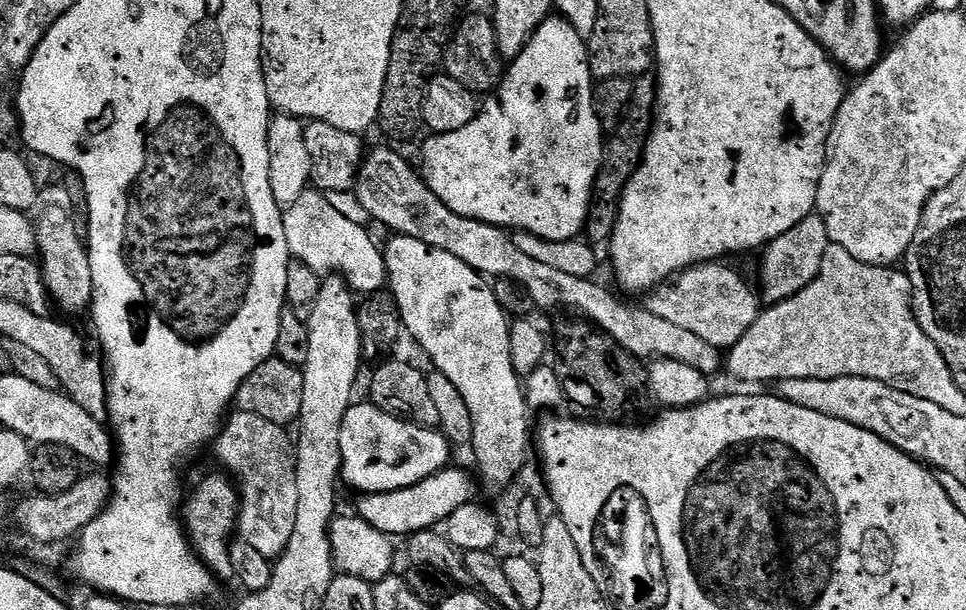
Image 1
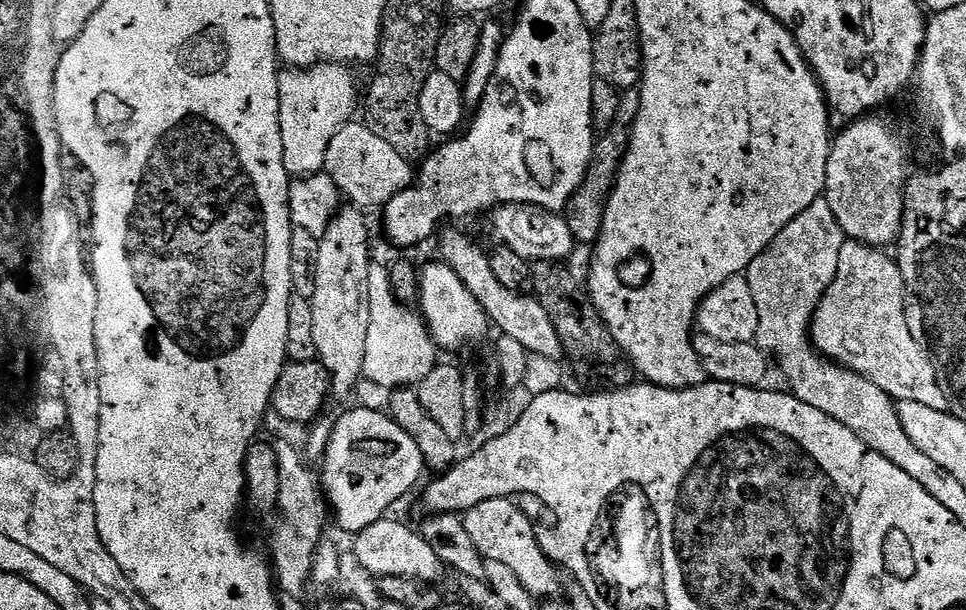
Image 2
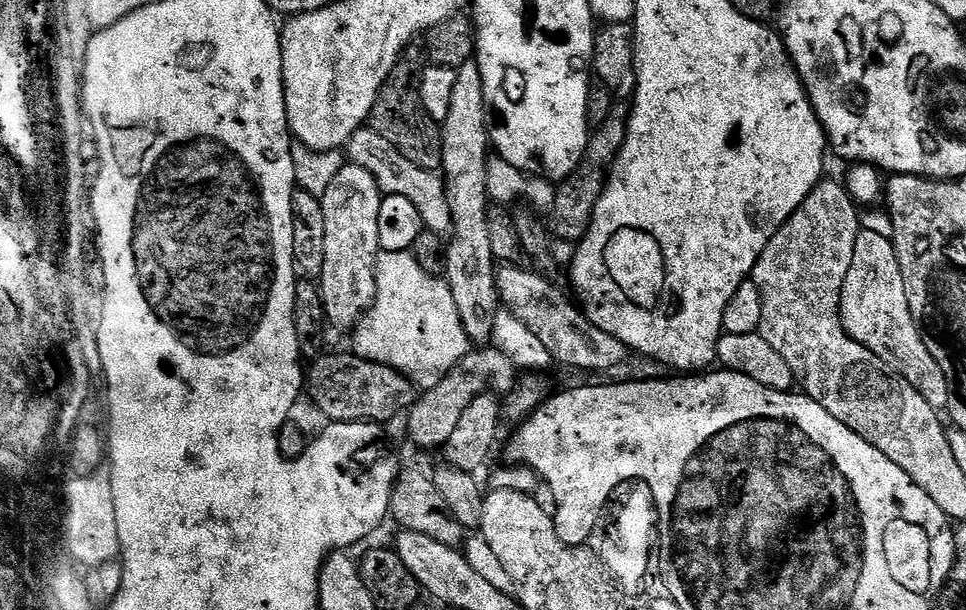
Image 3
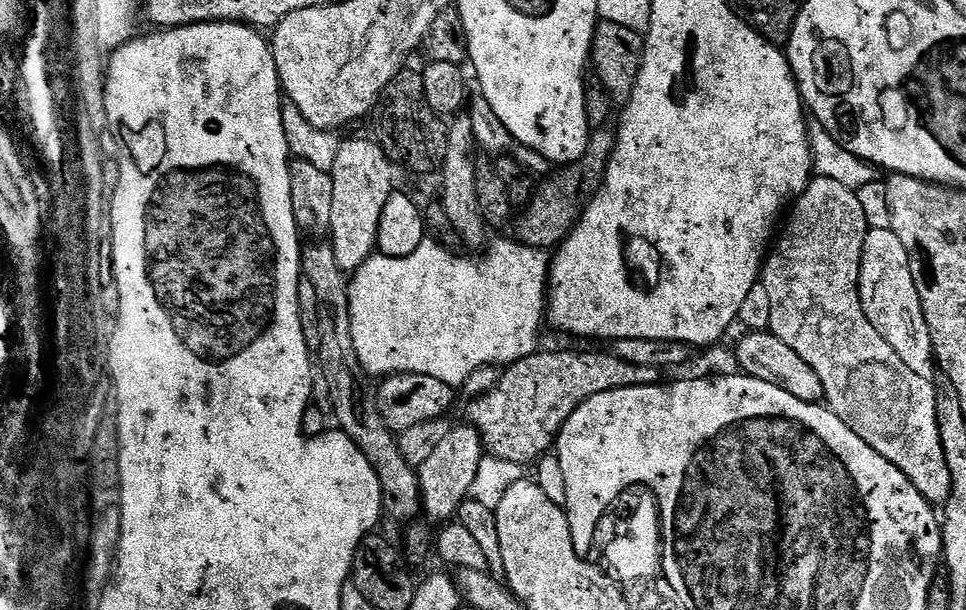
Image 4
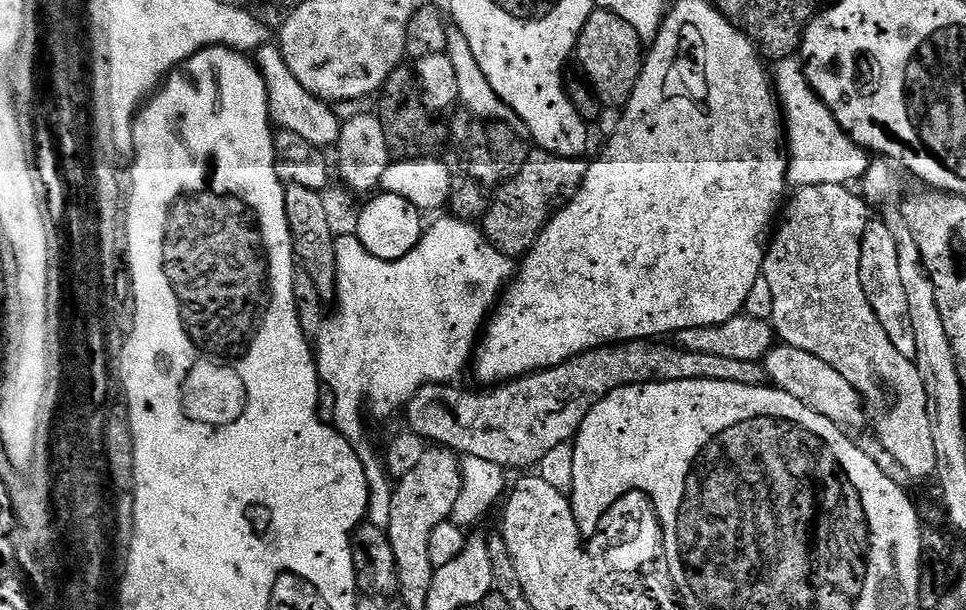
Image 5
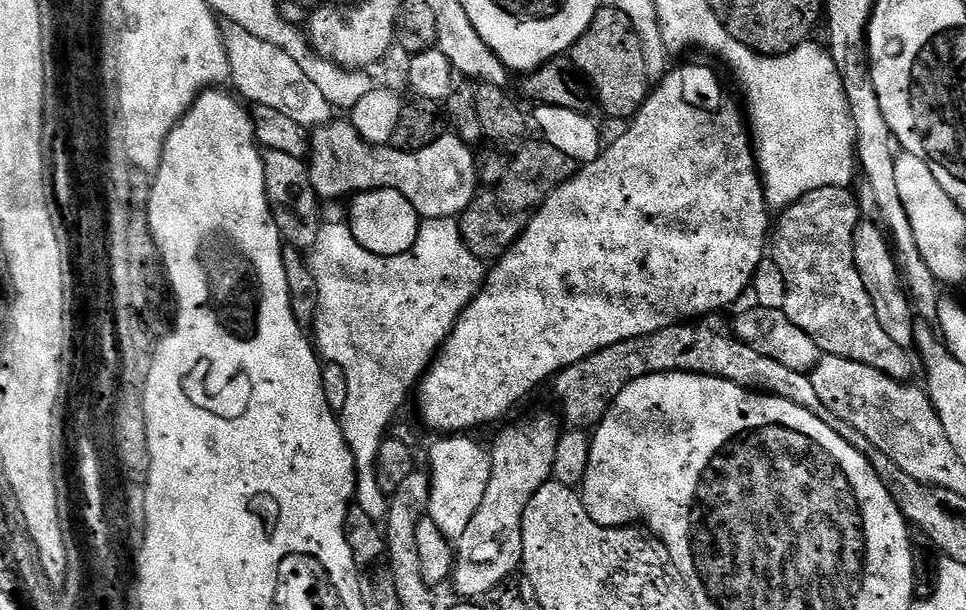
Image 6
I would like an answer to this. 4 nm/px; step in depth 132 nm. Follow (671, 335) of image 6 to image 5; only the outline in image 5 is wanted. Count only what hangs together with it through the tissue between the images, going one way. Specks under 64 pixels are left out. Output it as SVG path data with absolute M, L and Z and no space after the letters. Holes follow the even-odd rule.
M655 339L650 340L626 340L623 344L605 344L603 348L595 348L589 352L583 352L581 356L570 358L566 362L562 362L553 368L544 368L541 372L530 372L527 376L520 376L516 380L501 382L495 386L489 387L484 392L463 392L460 388L452 388L451 383L446 384L428 384L422 390L418 390L418 394L414 394L414 398L410 398L410 402L406 405L406 413L408 412L407 427L411 431L424 437L425 441L431 442L433 445L442 448L451 448L453 452L461 457L469 456L470 458L486 458L486 462L494 462L499 468L511 470L511 468L528 468L524 470L532 470L539 465L540 461L546 458L550 450L562 443L569 443L579 432L582 422L586 418L586 414L590 414L590 410L594 406L598 406L598 402L605 400L614 390L625 388L626 386L634 386L635 384L661 384L662 382L682 382L683 380L713 380L714 382L734 382L735 384L745 384L746 386L761 387L769 379L768 372L764 369L763 363L751 360L750 362L736 362L734 358L720 358L718 354L694 354L685 348L677 348L672 342L657 342Z

